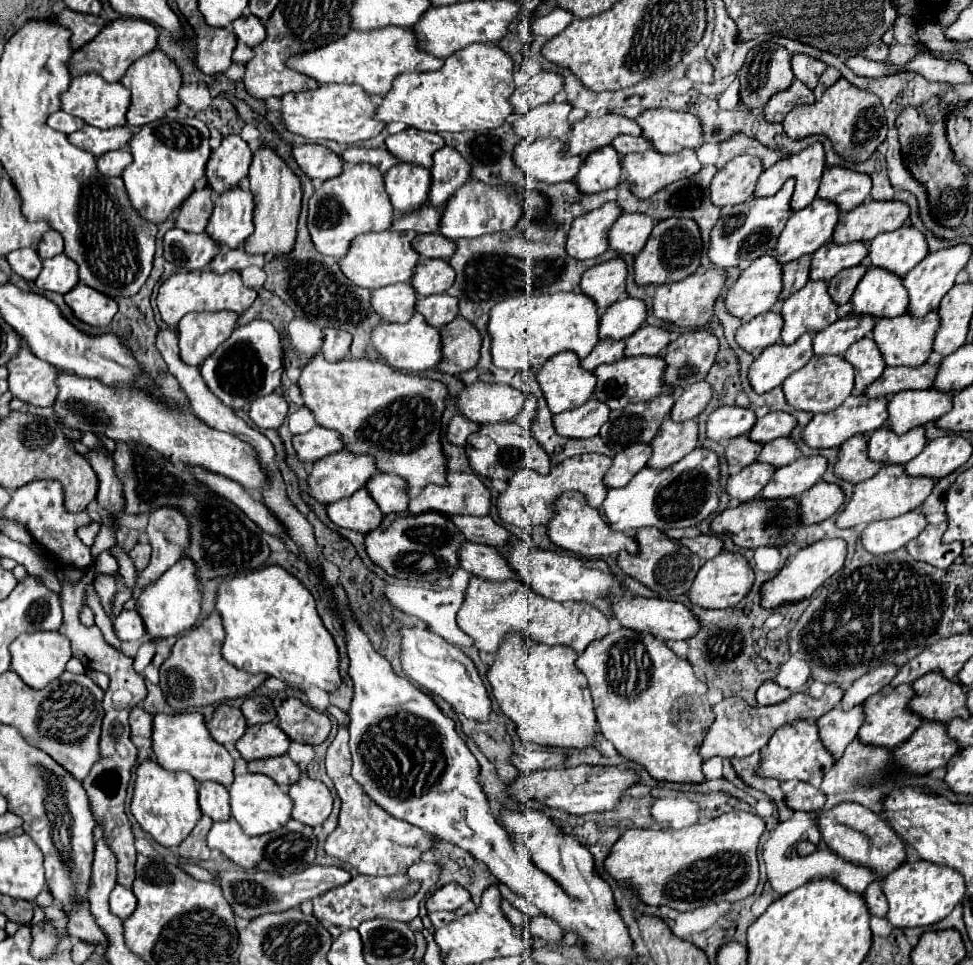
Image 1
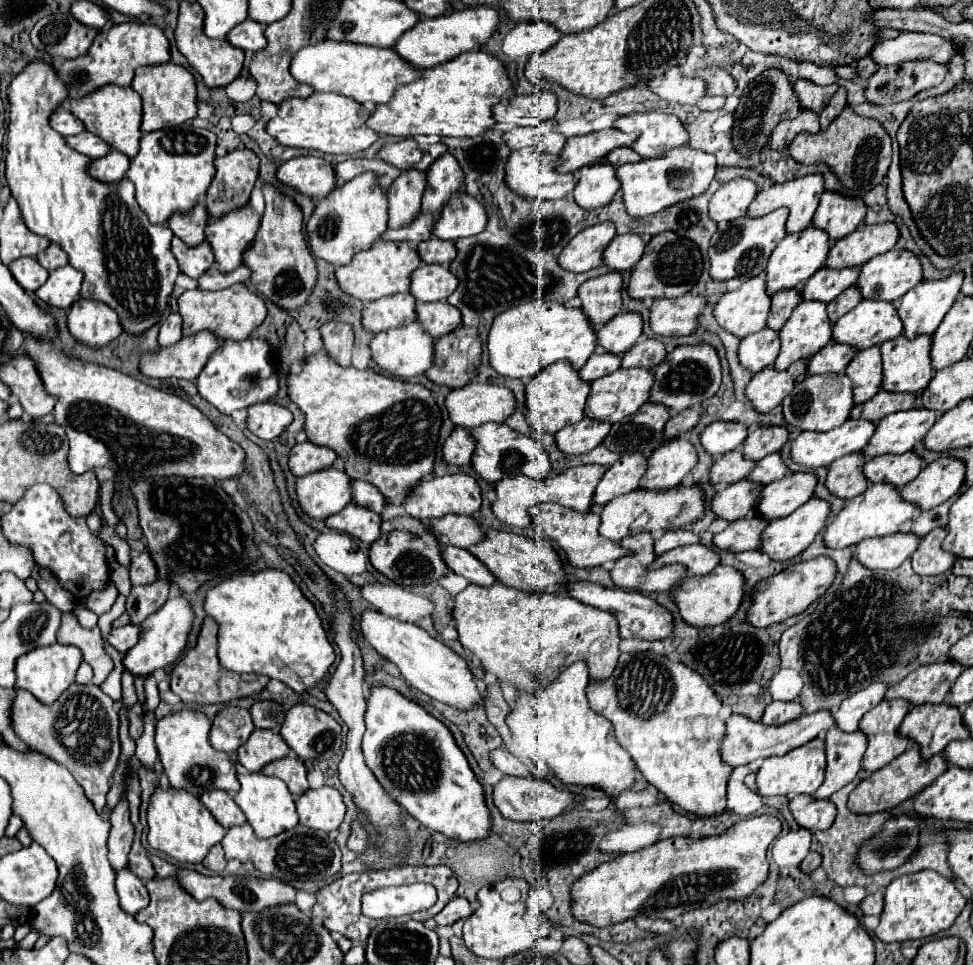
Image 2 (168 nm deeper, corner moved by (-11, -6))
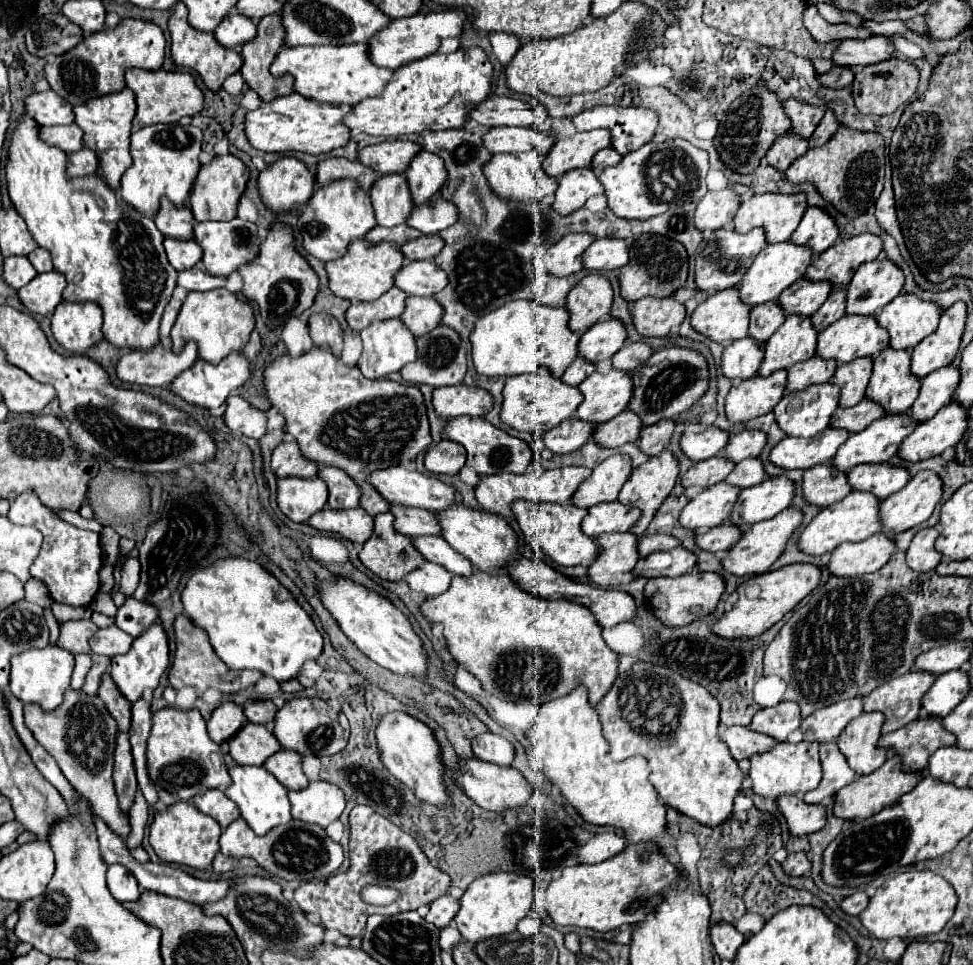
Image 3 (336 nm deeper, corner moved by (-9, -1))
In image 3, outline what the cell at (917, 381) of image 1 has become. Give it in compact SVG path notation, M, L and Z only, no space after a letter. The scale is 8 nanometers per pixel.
M860 401L858 405L854 407L848 407L848 409L838 409L830 421L830 427L838 427L838 429L846 429L850 433L858 433L862 429L866 429L874 419L880 419L882 415L882 409L878 409L878 405L872 405L872 401Z

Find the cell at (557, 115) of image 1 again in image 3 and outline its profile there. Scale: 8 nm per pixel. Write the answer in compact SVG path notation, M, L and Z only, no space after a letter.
M494 127L484 135L484 145L492 153L522 153L536 149L546 155L554 145L554 137L532 127Z

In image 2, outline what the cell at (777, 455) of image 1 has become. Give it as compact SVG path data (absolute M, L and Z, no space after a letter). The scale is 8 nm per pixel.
M770 454L770 456L766 456L766 458L762 458L762 460L756 462L756 466L752 468L752 472L746 476L746 480L760 482L762 486L766 486L766 484L770 484L774 480L784 478L786 472L788 470L786 470L780 454Z

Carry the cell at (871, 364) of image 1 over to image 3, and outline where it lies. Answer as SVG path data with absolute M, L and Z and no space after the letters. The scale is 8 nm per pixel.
M858 357L858 361L838 365L832 381L840 387L840 407L852 407L864 399L870 373L872 357Z

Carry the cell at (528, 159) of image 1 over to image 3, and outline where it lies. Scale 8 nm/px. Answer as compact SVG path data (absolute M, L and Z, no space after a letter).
M526 151L526 153L506 153L506 155L494 155L486 167L484 175L496 195L502 199L516 199L516 201L542 201L546 197L554 197L558 189L558 181L544 173L542 169L542 155L538 151Z

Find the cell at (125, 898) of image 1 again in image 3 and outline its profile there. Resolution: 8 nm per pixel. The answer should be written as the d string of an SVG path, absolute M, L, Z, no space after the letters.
M108 865L106 879L108 879L108 889L116 901L124 903L124 901L136 901L140 897L138 881L134 881L134 875L126 867Z

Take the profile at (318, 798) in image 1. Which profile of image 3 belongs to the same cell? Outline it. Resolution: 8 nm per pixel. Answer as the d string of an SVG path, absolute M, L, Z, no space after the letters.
M314 781L302 791L290 791L292 817L328 827L344 811L344 793L334 783Z

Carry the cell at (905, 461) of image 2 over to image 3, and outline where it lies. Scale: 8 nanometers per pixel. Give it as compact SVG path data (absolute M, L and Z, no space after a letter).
M890 463L886 465L856 465L848 473L848 481L852 489L858 491L870 491L878 499L886 499L888 495L900 491L910 479L910 473L906 473L904 467L894 467Z

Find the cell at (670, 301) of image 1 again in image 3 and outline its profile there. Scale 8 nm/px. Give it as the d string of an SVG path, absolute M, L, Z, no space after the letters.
M644 297L634 303L632 319L642 337L666 337L686 317L684 305L674 297Z

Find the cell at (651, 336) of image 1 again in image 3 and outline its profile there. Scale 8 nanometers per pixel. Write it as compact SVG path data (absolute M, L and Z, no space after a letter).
M628 341L614 357L612 365L622 371L634 371L638 365L644 365L654 349L646 341Z

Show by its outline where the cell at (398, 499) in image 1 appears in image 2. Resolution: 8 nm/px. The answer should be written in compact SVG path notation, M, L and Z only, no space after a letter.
M352 480L352 502L358 506L364 506L372 512L382 512L384 510L384 498L380 498L380 492L374 486L368 486L364 480Z

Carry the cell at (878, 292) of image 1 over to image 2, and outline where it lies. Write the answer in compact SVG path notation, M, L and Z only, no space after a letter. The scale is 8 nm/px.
M862 300L854 310L844 314L832 326L832 340L838 344L848 344L854 350L866 350L870 346L880 346L882 342L898 338L900 334L902 334L902 322L896 314L896 308L890 302L864 302Z

